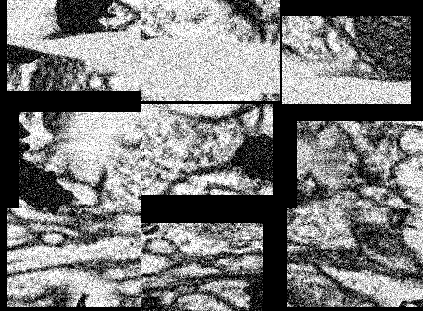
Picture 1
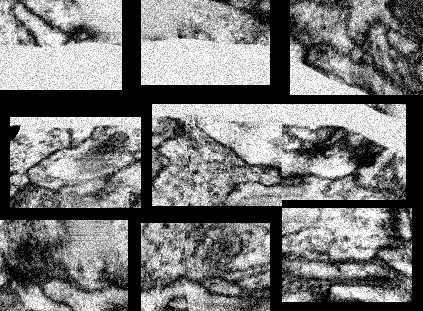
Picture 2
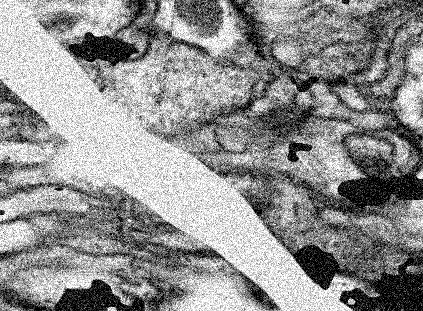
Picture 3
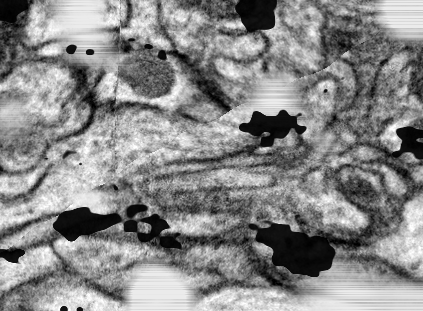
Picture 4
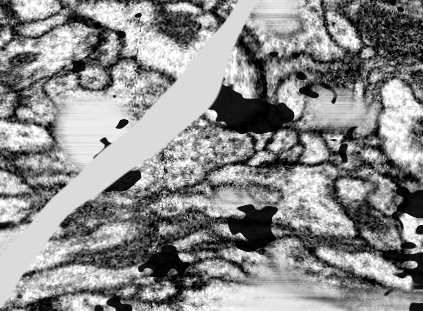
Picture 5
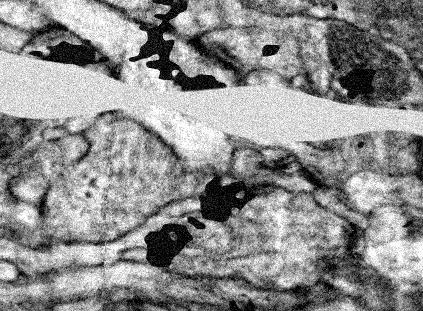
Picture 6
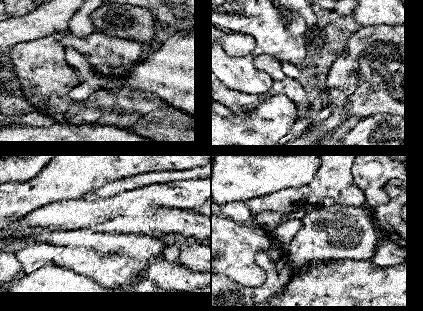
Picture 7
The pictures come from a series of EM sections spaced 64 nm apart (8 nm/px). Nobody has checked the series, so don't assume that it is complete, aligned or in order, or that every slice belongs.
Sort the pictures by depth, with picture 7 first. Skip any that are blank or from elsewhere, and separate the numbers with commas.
7, 4, 3, 5, 1, 6, 2

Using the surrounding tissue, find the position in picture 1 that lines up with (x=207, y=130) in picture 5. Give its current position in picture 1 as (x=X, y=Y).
(x=184, y=125)

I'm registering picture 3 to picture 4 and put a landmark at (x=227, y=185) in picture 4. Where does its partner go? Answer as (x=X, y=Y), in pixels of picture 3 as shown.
(x=229, y=148)

